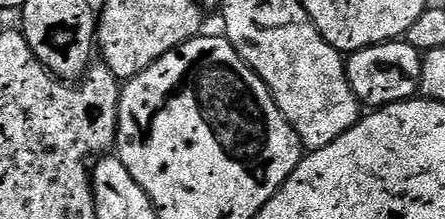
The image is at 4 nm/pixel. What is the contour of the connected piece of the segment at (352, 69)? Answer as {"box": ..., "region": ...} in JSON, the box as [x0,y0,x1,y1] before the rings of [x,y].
{"box":[346,40,423,108],"region":[[[405,40],[382,42],[354,51],[346,64],[349,84],[364,107],[382,108],[394,102],[408,102],[419,94],[423,54]]]}

